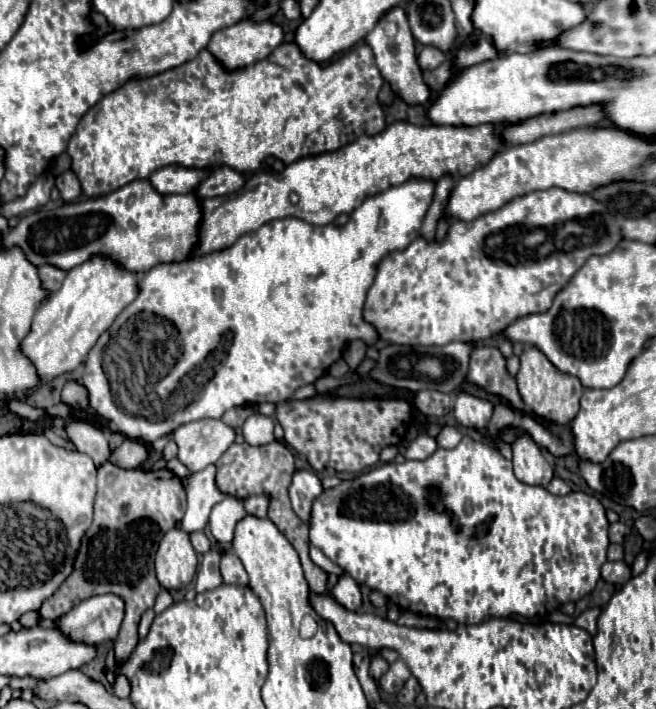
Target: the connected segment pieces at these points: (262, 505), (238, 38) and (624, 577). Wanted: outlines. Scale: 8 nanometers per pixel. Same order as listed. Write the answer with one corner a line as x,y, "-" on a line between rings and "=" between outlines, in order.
259,494
259,496
249,496
243,500
245,504
245,510
251,512
253,516
259,516
259,518
265,518
267,516
267,506
269,506
269,496
267,494
=
241,20
211,36
207,50
227,68
243,68
263,60
283,42
283,28
271,20
=
619,560
619,562
605,562
601,568
601,576
605,582
611,584
625,584
631,578
631,568

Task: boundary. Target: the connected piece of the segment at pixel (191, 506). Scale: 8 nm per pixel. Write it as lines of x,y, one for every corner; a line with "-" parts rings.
213,464
201,472
195,472
195,474
189,474
187,478
183,478
183,486
187,492
187,510
181,520
181,528
191,534
195,530
205,528
211,508
217,502
225,500
227,494
223,494
217,488

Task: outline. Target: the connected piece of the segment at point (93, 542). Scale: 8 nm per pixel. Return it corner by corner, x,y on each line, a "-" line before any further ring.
105,460
97,468
97,498
95,518
91,528
81,540
77,550
73,572
61,584
61,588
45,600
41,616
57,620
65,616
79,602
97,594
117,594
125,600
125,620
115,644
115,660
121,664
129,660
137,646
139,618
147,608
153,608
155,596
161,586
155,578
153,560
163,534
175,528
183,512
175,512
181,486
175,486
175,474
165,470
141,470
121,468
111,460

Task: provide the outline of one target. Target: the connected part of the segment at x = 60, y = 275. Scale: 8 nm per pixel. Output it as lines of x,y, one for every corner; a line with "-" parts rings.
43,264
43,266
39,266
39,276
41,276
41,282
47,290
57,292
61,288
67,272
61,268
53,268
51,264

